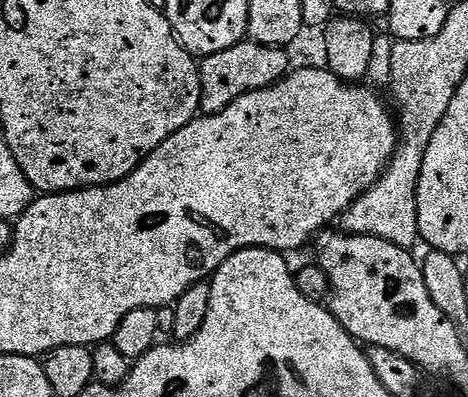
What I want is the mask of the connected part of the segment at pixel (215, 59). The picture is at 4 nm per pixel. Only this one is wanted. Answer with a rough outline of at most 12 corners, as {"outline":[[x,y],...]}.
{"outline":[[244,41],[199,63],[204,115],[292,70],[286,50]]}

